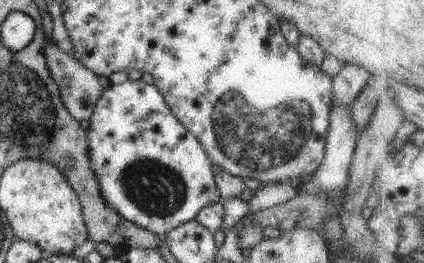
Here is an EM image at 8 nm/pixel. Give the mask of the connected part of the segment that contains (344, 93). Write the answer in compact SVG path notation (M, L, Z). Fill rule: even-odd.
M344 64L340 72L332 78L334 104L350 106L370 77L371 73L362 66Z

